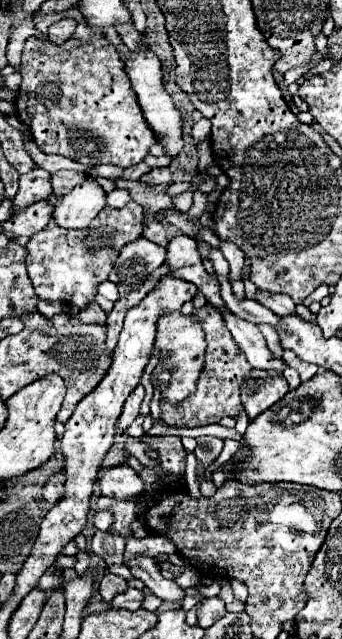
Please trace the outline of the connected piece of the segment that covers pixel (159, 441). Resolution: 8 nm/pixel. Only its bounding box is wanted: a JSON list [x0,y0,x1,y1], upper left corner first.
[142,436,186,476]

